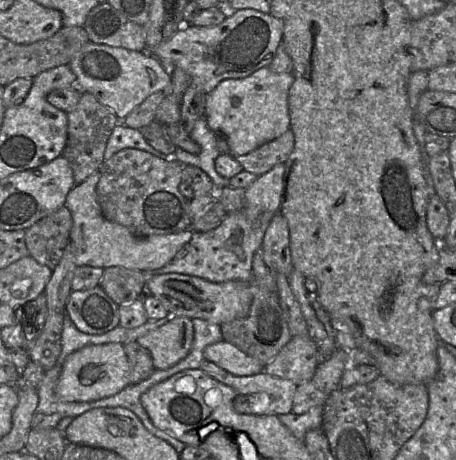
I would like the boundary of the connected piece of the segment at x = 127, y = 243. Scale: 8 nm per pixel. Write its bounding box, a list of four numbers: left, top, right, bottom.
[65,171,193,271]

